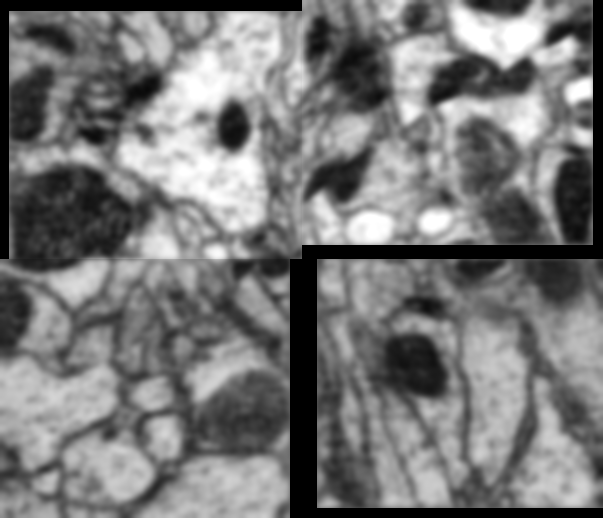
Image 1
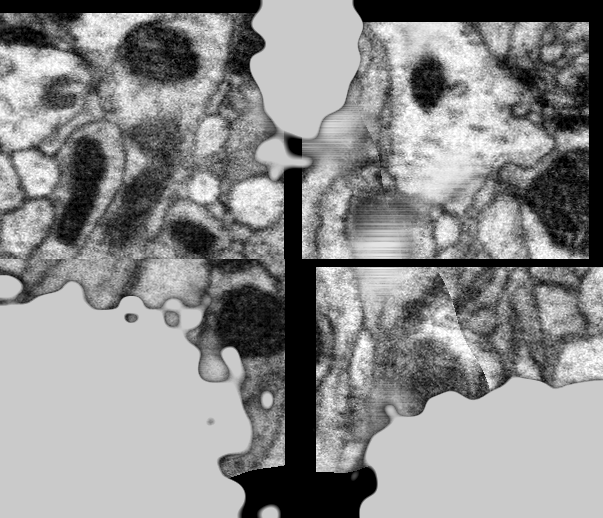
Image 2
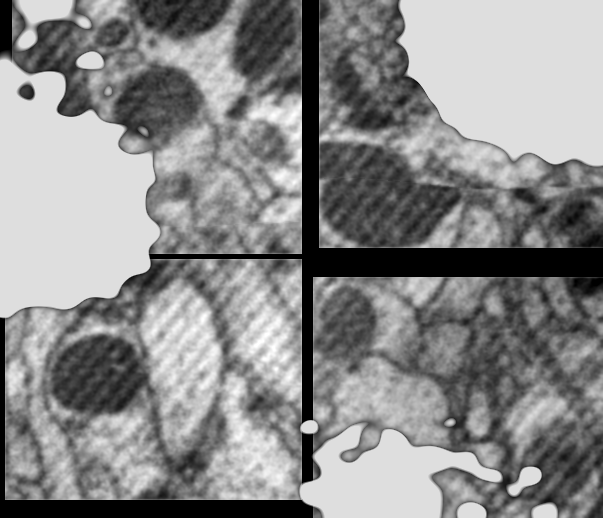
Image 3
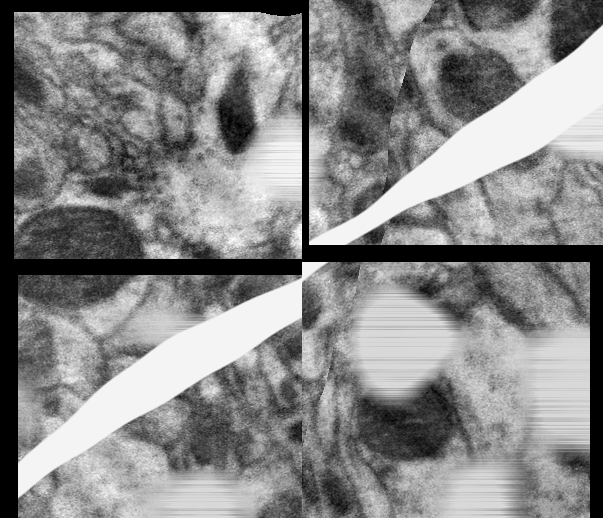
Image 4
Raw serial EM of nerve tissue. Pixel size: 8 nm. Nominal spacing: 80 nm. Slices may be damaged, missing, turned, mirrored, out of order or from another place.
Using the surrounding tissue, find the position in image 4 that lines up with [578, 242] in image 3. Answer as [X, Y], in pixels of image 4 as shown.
[283, 341]

